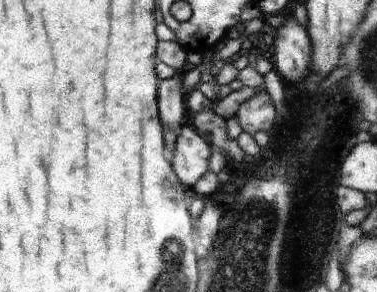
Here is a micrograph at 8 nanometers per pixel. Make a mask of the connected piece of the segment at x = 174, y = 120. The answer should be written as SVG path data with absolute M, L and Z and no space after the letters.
M183 72L161 80L161 116L165 116L165 128L182 126L186 114L185 89L183 87Z

